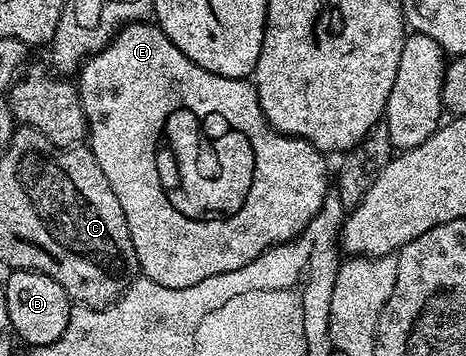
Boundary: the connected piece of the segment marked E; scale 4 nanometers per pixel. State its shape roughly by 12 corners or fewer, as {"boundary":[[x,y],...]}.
{"boundary":[[128,23],[79,68],[140,272],[296,239],[324,152]]}

